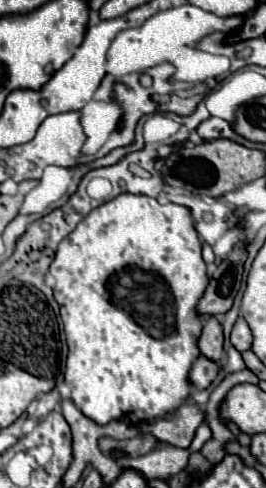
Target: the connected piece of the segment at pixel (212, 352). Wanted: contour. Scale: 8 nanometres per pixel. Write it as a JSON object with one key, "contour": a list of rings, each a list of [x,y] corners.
{"contour":[[[209,316],[205,320],[203,326],[203,334],[199,338],[199,350],[203,356],[207,356],[209,360],[219,360],[221,352],[223,352],[223,326],[219,324],[219,320],[215,316]]]}

